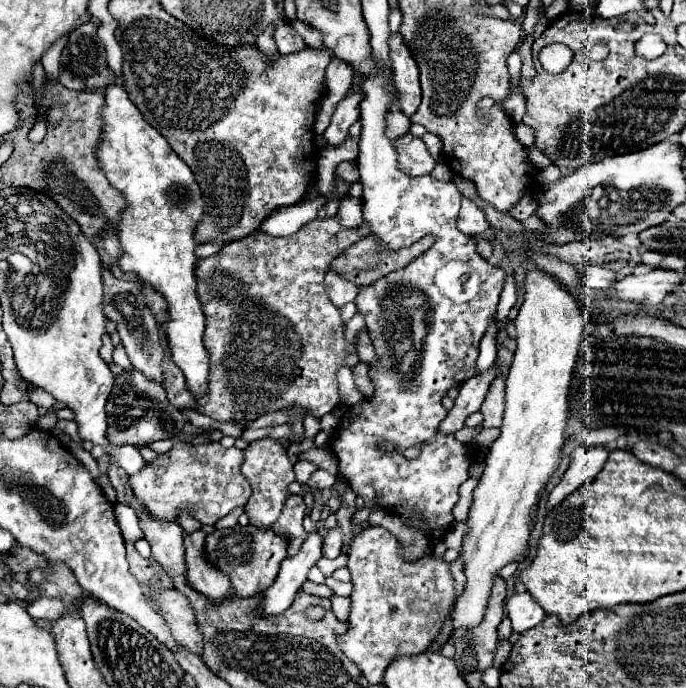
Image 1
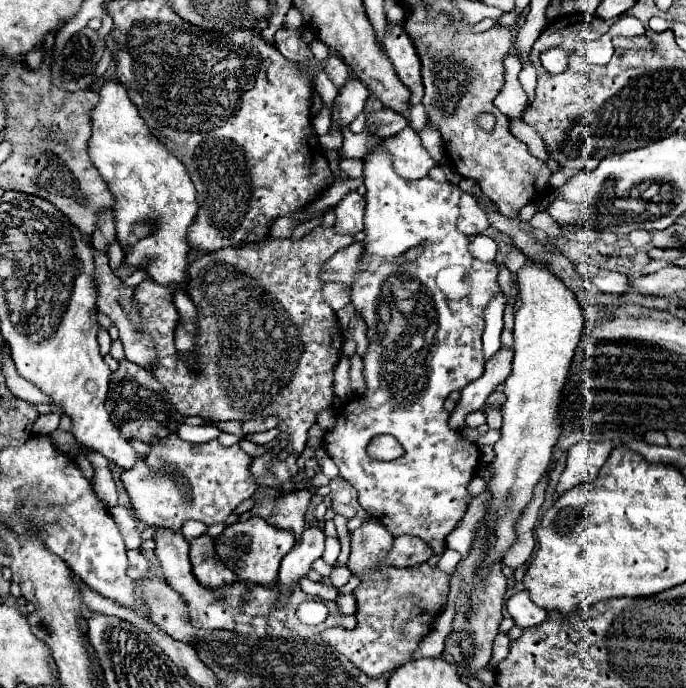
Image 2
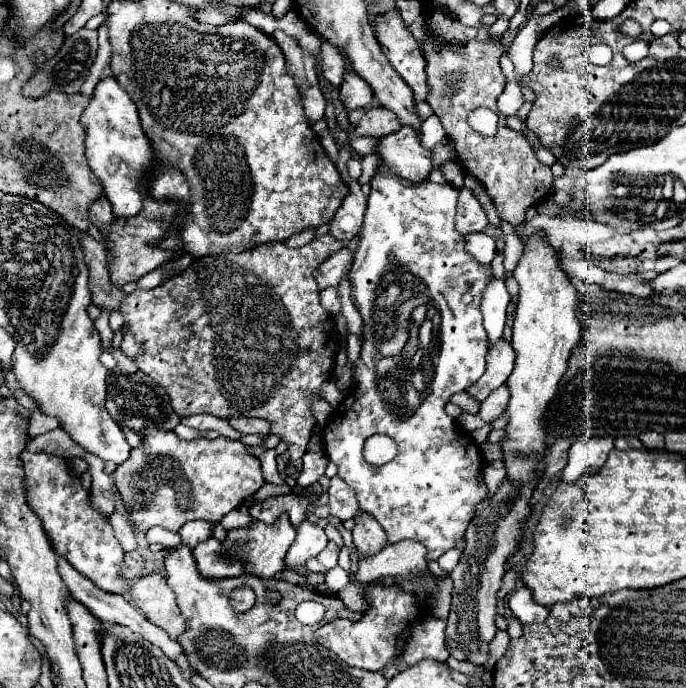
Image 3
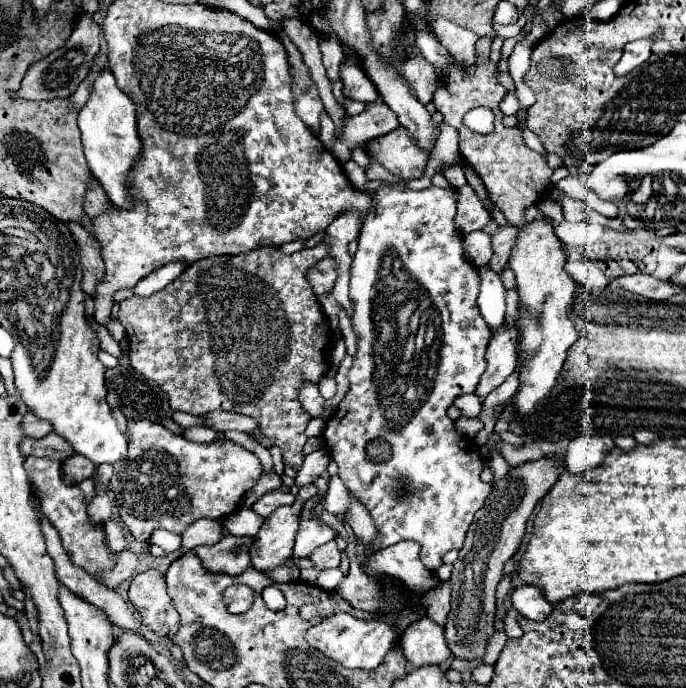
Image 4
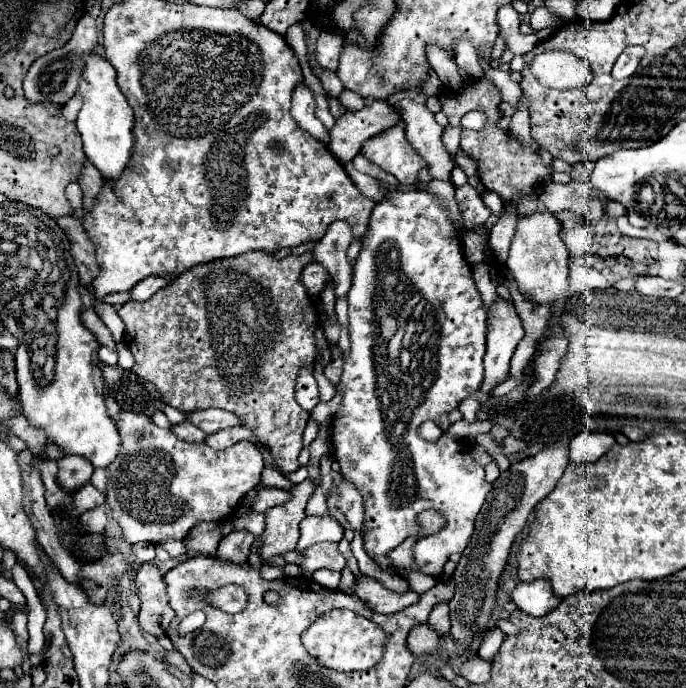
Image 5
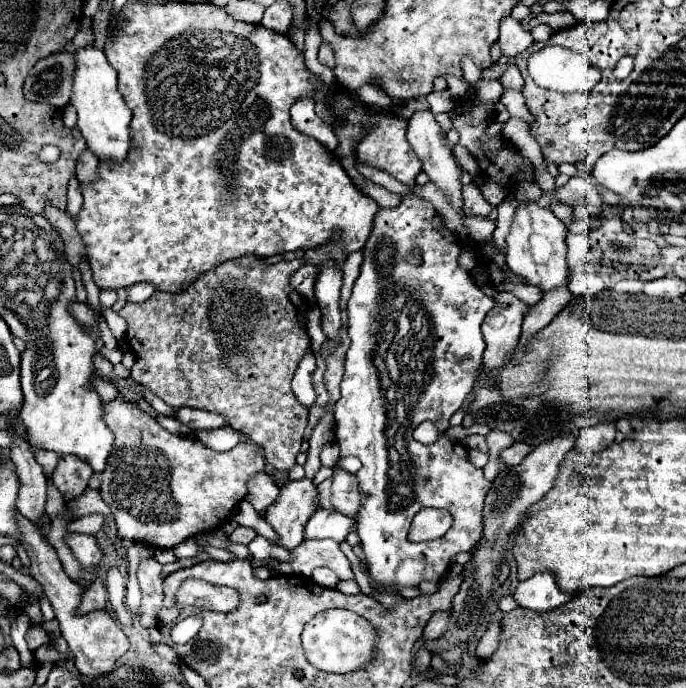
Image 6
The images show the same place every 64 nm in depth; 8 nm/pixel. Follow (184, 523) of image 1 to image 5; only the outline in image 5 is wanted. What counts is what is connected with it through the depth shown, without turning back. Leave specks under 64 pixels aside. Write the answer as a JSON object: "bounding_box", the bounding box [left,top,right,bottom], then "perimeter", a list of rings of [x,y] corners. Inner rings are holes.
{"bounding_box":[184,522,222,556],"perimeter":[[[202,522],[196,528],[192,528],[192,532],[184,538],[184,544],[192,556],[194,554],[214,556],[220,538],[222,538],[222,530],[216,522]]]}

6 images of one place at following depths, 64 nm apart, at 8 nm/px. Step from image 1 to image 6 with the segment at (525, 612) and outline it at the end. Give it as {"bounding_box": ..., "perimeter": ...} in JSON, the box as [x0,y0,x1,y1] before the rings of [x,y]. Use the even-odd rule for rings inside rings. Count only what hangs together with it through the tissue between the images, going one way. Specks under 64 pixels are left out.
{"bounding_box":[514,572,574,612],"perimeter":[[[538,572],[536,576],[520,582],[514,592],[514,600],[522,608],[536,612],[554,610],[572,598],[574,598],[572,592],[564,592],[556,584],[556,576],[552,572]]]}

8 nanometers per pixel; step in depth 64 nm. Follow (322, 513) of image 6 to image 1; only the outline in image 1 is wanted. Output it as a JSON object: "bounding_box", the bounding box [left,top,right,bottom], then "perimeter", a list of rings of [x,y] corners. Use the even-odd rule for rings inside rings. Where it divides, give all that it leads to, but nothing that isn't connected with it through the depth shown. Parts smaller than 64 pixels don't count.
{"bounding_box":[260,532,322,614],"perimeter":[[[310,532],[300,552],[296,556],[288,556],[278,572],[276,582],[264,592],[264,600],[260,608],[264,614],[282,614],[294,602],[296,590],[308,578],[308,570],[322,558],[322,536],[318,532]]]}

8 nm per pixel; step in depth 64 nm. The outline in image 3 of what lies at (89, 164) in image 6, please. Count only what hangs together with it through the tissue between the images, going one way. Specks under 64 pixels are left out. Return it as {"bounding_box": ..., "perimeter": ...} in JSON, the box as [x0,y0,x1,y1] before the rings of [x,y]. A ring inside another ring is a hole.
{"bounding_box":[88,196,114,230],"perimeter":[[[100,196],[100,200],[94,200],[92,202],[92,208],[88,208],[90,216],[92,216],[92,224],[98,226],[100,230],[110,226],[112,220],[114,220],[114,214],[112,214],[112,206],[108,202],[106,196]]]}

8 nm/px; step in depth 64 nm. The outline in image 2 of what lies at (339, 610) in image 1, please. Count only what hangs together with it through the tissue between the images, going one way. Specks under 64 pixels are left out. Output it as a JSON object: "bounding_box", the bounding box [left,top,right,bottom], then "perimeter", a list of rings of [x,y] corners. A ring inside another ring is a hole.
{"bounding_box":[336,594,356,614],"perimeter":[[[340,594],[336,598],[338,606],[340,606],[340,612],[344,614],[354,614],[356,612],[356,600],[354,600],[354,594]]]}

